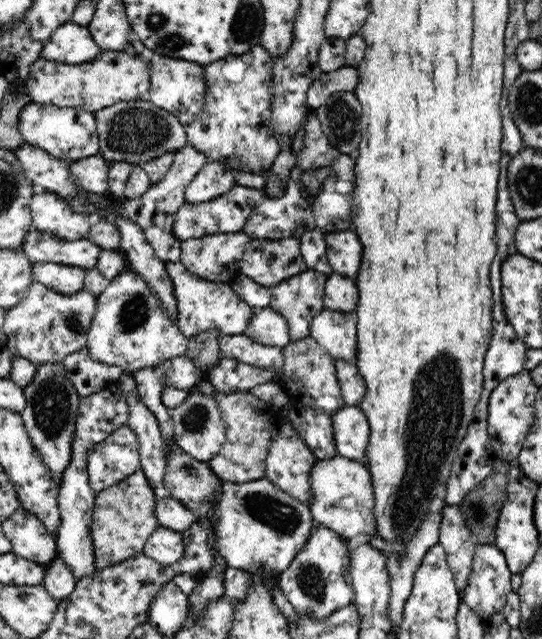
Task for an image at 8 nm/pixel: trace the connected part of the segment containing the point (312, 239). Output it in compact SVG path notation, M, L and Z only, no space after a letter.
M317 227L302 234L298 240L300 240L300 253L308 269L328 276L333 272L333 269L326 257L326 240L324 237L326 237L326 232Z

